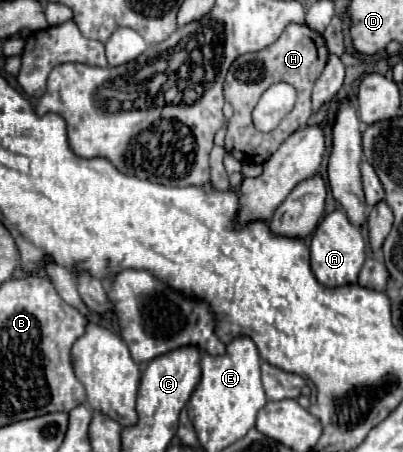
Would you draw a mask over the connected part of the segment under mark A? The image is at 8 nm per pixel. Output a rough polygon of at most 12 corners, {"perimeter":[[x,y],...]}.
{"perimeter":[[342,209],[310,243],[310,265],[326,287],[358,279],[366,241]]}

